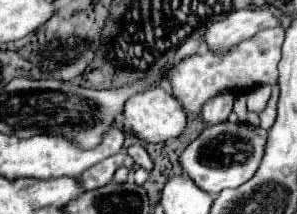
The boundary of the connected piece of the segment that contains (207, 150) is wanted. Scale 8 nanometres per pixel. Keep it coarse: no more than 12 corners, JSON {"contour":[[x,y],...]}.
{"contour":[[219,123],[181,153],[183,175],[217,195],[255,175],[267,131]]}

